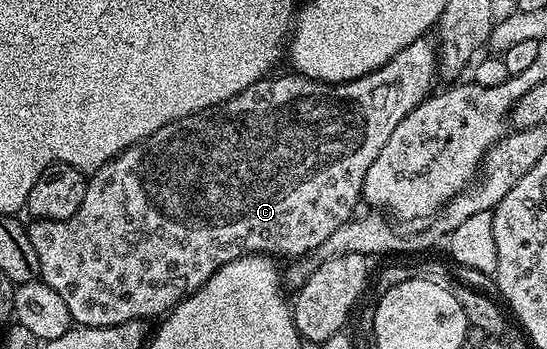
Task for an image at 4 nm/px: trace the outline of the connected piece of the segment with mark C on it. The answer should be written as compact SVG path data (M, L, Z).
M430 39L415 40L409 46L405 46L405 50L401 50L393 58L389 58L389 62L385 62L385 66L381 66L377 70L373 70L369 74L365 74L356 80L349 82L341 82L340 84L323 84L319 80L310 80L307 76L298 74L290 74L291 76L275 76L264 78L253 82L253 86L249 86L245 90L241 90L241 94L237 94L233 98L229 98L225 102L215 104L211 108L206 108L200 112L189 114L180 120L169 122L165 126L161 126L161 130L157 130L153 135L145 137L141 142L137 142L133 146L129 146L121 154L117 154L109 162L105 162L105 166L101 166L96 172L90 173L87 189L85 190L85 198L81 198L81 206L77 206L77 214L73 214L73 218L68 220L37 220L32 219L27 224L27 233L29 234L29 242L33 242L33 250L37 250L37 262L39 263L39 275L44 284L53 286L53 290L57 290L57 294L61 294L61 298L65 301L65 306L69 306L69 314L72 321L79 326L117 326L121 322L129 322L130 320L147 320L162 317L179 305L182 300L187 300L194 292L200 288L205 282L209 282L209 278L221 266L225 266L229 262L233 262L242 256L257 256L260 254L270 254L272 257L291 256L287 258L302 258L321 246L321 242L325 242L325 238L329 238L329 234L333 234L333 230L337 230L337 226L341 226L347 220L352 219L356 215L357 209L360 207L361 195L363 192L363 182L365 180L365 170L369 170L369 166L373 166L373 158L377 158L377 154L381 154L381 146L385 146L385 142L389 142L389 134L393 134L393 130L397 130L397 126L401 122L401 118L405 118L413 111L422 100L427 99L432 91L431 83L437 79L437 61L436 61L436 45Z

